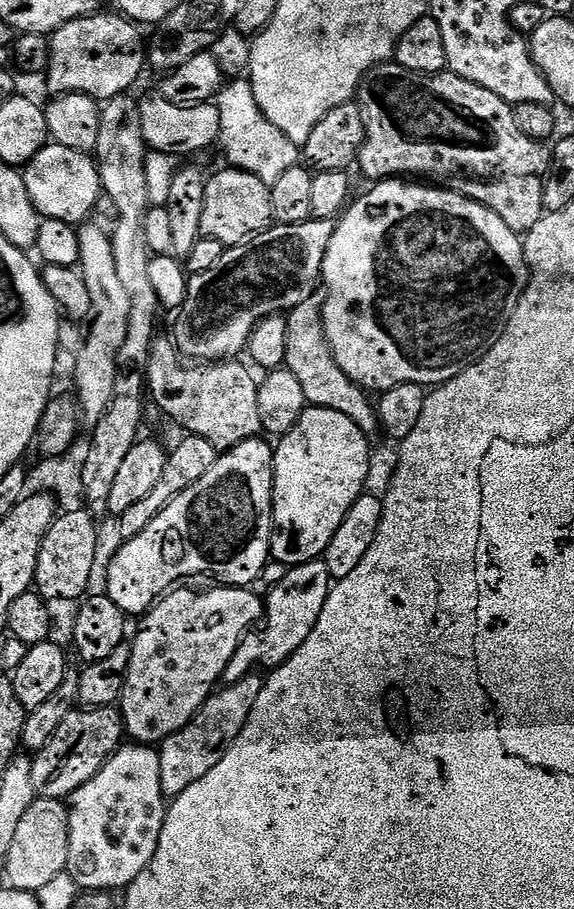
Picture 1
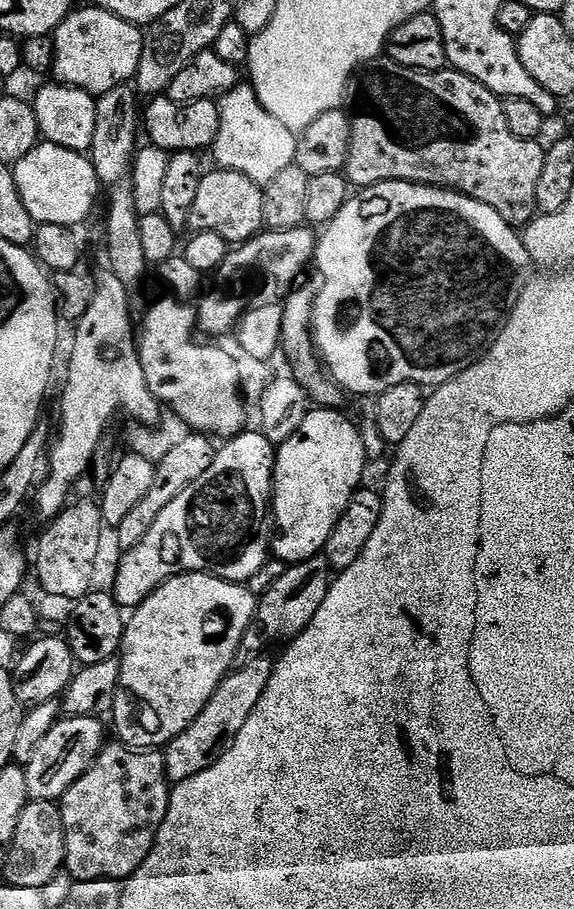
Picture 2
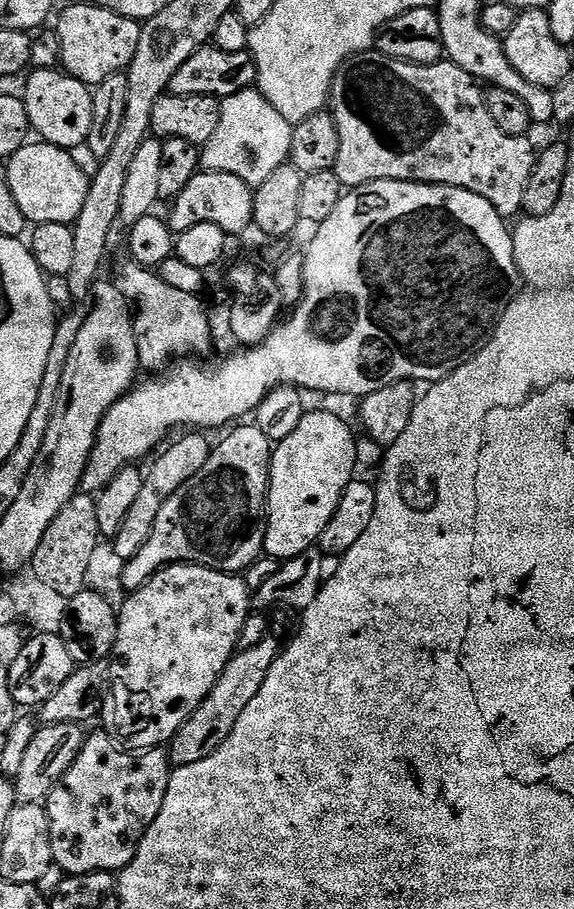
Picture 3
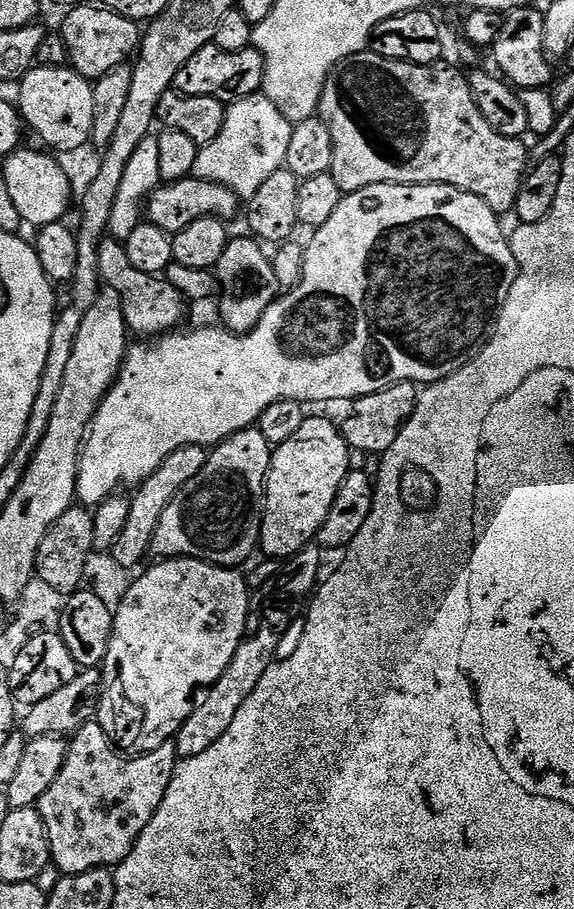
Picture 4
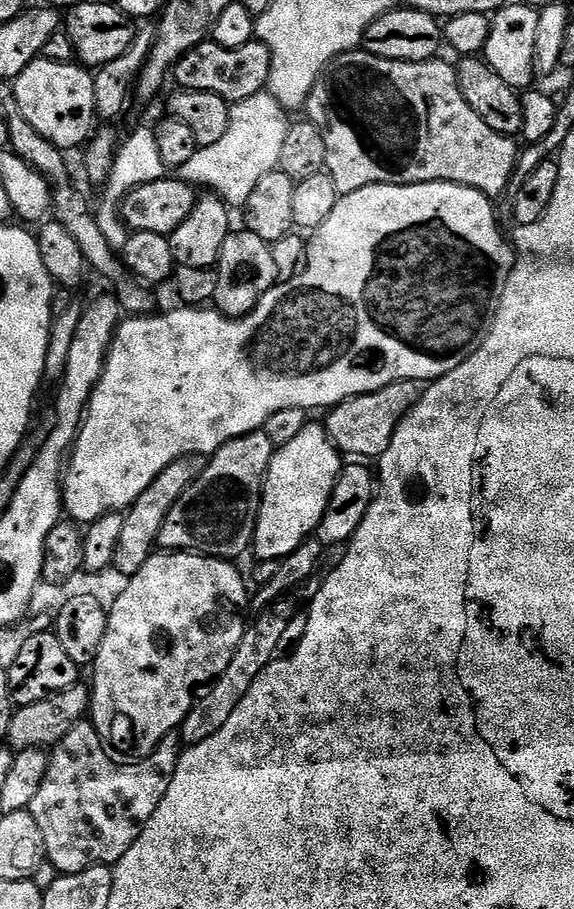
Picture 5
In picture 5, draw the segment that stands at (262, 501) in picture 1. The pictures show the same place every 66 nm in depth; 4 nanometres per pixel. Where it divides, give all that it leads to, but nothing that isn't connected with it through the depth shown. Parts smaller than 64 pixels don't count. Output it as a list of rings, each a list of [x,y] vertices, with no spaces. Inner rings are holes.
[[[261,430],[226,442],[213,452],[198,482],[194,482],[194,486],[190,486],[186,494],[174,502],[174,510],[166,514],[166,522],[160,531],[159,547],[173,552],[198,552],[201,556],[218,556],[230,561],[235,561],[236,556],[242,555],[244,551],[247,553],[252,547],[260,513],[260,497],[264,494],[264,477],[268,474],[273,451],[274,445]]]

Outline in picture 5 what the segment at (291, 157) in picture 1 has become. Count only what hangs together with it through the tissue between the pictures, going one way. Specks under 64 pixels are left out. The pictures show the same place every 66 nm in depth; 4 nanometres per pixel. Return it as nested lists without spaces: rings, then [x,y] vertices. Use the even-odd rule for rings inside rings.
[[[269,92],[251,95],[231,105],[230,123],[225,137],[214,145],[201,147],[189,162],[177,169],[177,179],[202,188],[210,186],[233,209],[243,209],[258,181],[279,165],[290,118]],[[236,207],[236,208],[235,208]]]

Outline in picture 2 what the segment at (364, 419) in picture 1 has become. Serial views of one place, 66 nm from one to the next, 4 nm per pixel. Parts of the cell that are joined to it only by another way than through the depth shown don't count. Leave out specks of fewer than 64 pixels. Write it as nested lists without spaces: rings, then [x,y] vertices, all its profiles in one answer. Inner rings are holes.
[[[318,276],[309,278],[307,277],[303,283],[297,285],[288,294],[290,296],[286,302],[283,301],[282,334],[280,335],[281,353],[292,366],[290,368],[291,375],[306,390],[309,399],[315,405],[339,409],[344,406],[342,404],[346,399],[345,393],[340,385],[328,376],[316,351],[311,331],[313,302],[316,301],[319,291],[322,290],[322,282]]]

